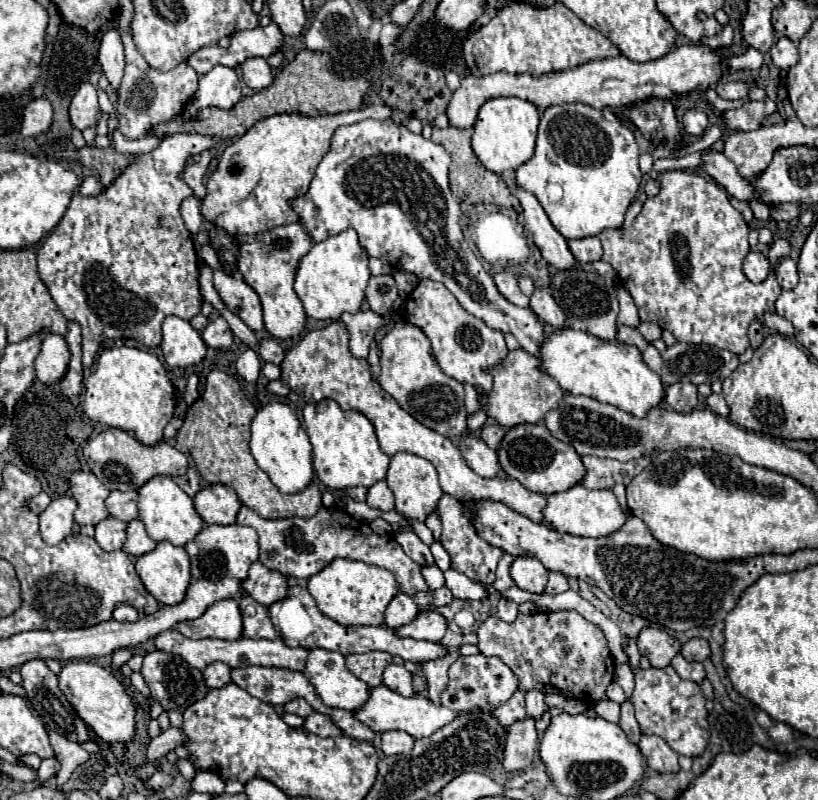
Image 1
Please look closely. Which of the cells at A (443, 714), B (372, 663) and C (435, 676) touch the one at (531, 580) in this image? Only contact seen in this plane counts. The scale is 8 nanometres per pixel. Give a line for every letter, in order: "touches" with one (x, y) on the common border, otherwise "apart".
A: apart
B: apart
C: apart

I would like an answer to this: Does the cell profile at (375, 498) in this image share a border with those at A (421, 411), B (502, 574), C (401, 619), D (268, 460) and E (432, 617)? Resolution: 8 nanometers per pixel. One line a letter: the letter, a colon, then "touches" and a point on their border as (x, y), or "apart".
A: apart
B: apart
C: apart
D: apart
E: apart

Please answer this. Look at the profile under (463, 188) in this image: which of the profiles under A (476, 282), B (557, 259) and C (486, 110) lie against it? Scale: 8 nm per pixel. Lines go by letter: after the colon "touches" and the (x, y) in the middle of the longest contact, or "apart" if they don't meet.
A: touches (448, 168)
B: touches (513, 195)
C: touches (479, 158)

